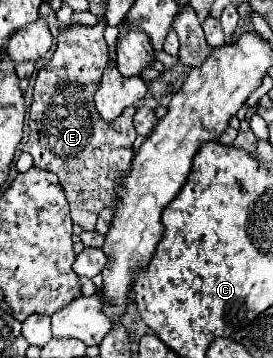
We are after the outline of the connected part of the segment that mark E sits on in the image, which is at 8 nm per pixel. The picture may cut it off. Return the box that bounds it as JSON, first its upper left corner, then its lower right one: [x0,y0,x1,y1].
[23,18,137,230]

